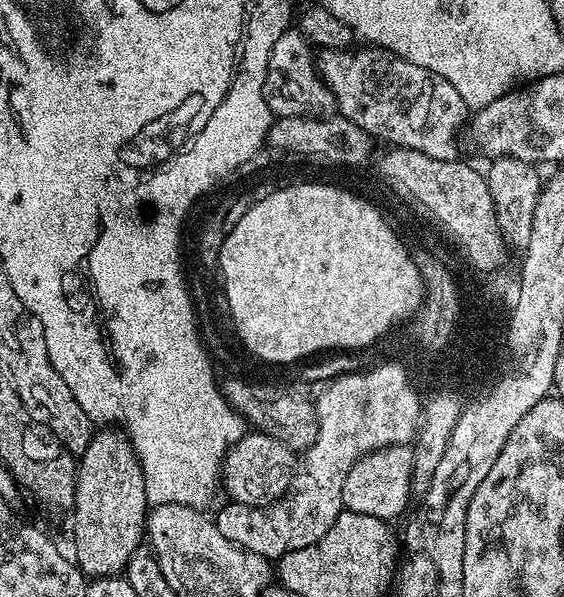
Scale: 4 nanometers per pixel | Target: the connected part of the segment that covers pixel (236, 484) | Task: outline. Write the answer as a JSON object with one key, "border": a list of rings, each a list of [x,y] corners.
{"border":[[[256,429],[250,430],[241,436],[240,441],[230,447],[225,455],[225,466],[223,468],[223,491],[230,496],[232,502],[242,503],[245,507],[266,507],[269,503],[275,503],[283,498],[290,487],[293,486],[293,477],[299,467],[298,456],[283,441],[279,441],[270,435],[264,435]]]}

